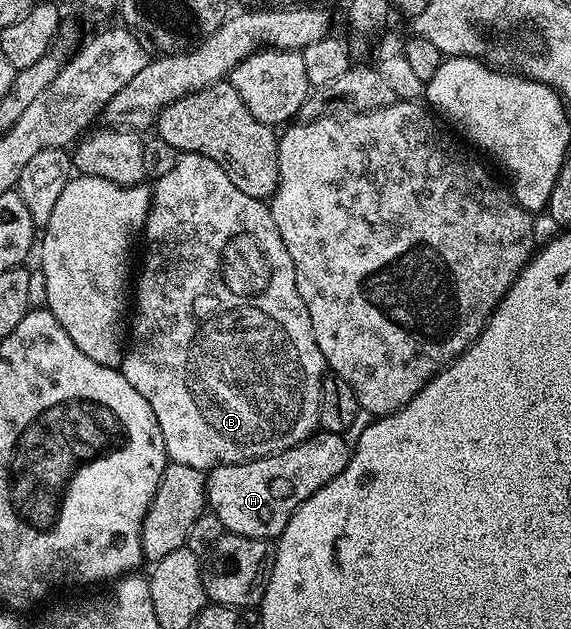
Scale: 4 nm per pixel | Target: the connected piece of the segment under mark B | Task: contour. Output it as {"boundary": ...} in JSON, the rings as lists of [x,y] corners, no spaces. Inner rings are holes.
{"boundary":[[[184,152],[170,173],[153,181],[145,236],[146,257],[142,260],[142,273],[139,276],[137,273],[132,288],[132,327],[120,371],[132,386],[136,386],[136,390],[140,390],[143,398],[148,398],[148,406],[152,406],[152,414],[156,414],[156,422],[160,422],[160,434],[164,434],[167,457],[175,464],[209,470],[218,464],[243,464],[246,460],[274,456],[314,435],[320,414],[322,377],[327,375],[328,369],[324,354],[320,354],[320,346],[316,346],[316,334],[312,334],[308,306],[304,306],[304,298],[300,298],[300,290],[296,290],[296,270],[288,246],[284,246],[284,238],[280,238],[280,230],[276,230],[276,222],[272,222],[269,207],[232,186],[232,178],[228,178],[212,158]]]}

